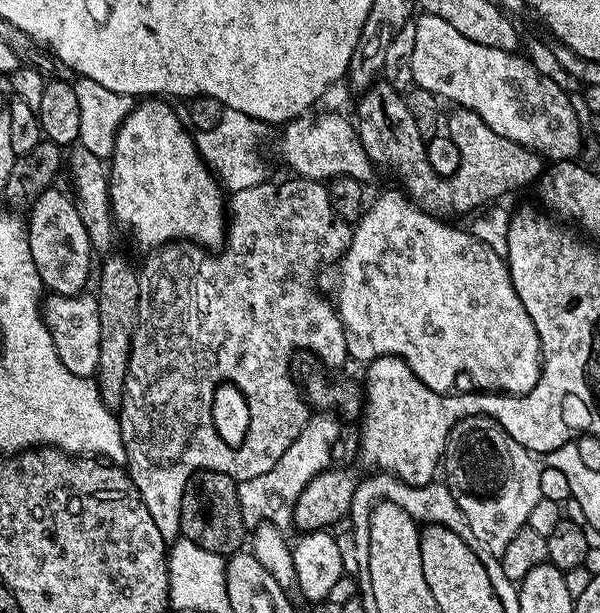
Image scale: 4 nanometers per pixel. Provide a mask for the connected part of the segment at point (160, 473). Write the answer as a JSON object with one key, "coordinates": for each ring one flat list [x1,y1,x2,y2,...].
{"coordinates":[[265,182,259,184,258,186,250,186,250,190,238,190,237,192,231,193,230,199,226,204,226,235,222,247,215,254,210,254,209,249,200,247,199,244,194,244,191,242,169,242,160,245,159,248,149,251,148,256,144,260,144,269,139,269,139,280,140,280,140,297,138,298,138,308,137,308,137,326,136,331,132,338,132,349,130,350,129,356,129,369,126,370,125,378,125,392,122,398,121,406,118,409,118,419,120,421,120,433,124,439,124,449,126,450,126,471,130,479,134,482,134,486,138,490,138,494,142,494,142,502,146,502,146,510,150,510,150,518,154,518,154,526,158,526,158,534,162,534,162,538,165,542,172,542,180,536,180,511,182,510,182,494,186,490,189,480,196,475,197,472,203,470,206,472,218,472,225,467,224,459,230,455,230,449,228,445,222,442,222,438,218,438,216,433,216,427,214,426,214,418,212,417,212,399,216,393,217,387,225,382,232,384,238,389,241,394,246,398,248,403,248,409,252,417,250,418,250,426,248,427,248,436,244,439,242,445,242,453,244,452,244,473,242,473,243,479,249,480,254,478,258,474,266,474,266,470,270,470,272,465,278,462,278,458,282,458,282,454,286,454,286,450,290,450,290,446,298,438,298,434,302,434,304,425,308,423,310,419,310,408,306,403,305,397,302,395,301,389,298,387,297,381,292,380,288,377,288,363,292,360,292,355,295,354,296,348,309,348,311,355,319,359,321,365,325,369,333,370,332,368,340,368,344,364,344,360,349,359,348,347,346,346,346,336,344,334,344,327,340,321,340,317,336,314,336,309,334,307,333,301,331,299,323,300,318,293,312,289,312,272,319,270,323,264,335,265,339,261,340,257,344,255,345,250,350,246,352,241,352,230,353,225,347,220,340,219,337,216,334,206,330,202,330,196,328,194,327,187,324,186,304,186,308,188,275,188,272,182]]}

